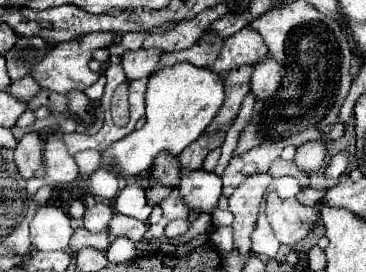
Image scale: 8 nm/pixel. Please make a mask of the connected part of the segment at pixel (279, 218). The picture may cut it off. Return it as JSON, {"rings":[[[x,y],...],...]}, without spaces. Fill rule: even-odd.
{"rings":[[[269,192],[267,196],[267,208],[265,214],[269,222],[275,228],[275,234],[281,244],[287,244],[291,248],[297,246],[307,236],[307,230],[297,226],[297,220],[311,220],[311,222],[321,222],[319,220],[321,208],[311,208],[311,206],[299,206],[297,198],[279,198],[277,192]]]}

